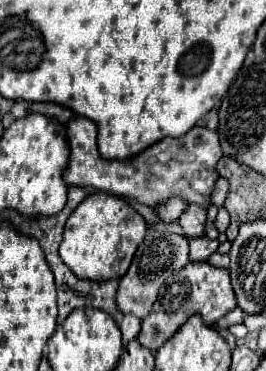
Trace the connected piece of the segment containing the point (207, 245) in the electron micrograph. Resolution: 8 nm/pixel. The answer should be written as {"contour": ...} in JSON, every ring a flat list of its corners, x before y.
{"contour":[[202,237,202,241,190,241,190,261,208,261,212,253,218,249,218,239]]}

